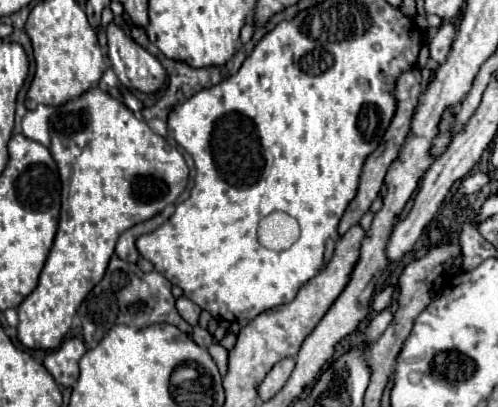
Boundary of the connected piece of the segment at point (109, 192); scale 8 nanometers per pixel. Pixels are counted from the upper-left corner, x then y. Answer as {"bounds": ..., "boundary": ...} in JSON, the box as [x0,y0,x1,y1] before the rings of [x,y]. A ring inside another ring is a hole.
{"bounds":[18,87,188,349],"boundary":[[[94,87],[84,95],[66,101],[50,117],[50,153],[58,165],[62,183],[62,209],[54,245],[50,249],[48,261],[40,273],[38,287],[20,303],[18,307],[18,341],[28,349],[56,349],[68,329],[76,309],[90,293],[90,289],[102,279],[108,261],[114,253],[114,245],[126,229],[146,219],[158,215],[166,205],[178,201],[188,183],[188,165],[182,153],[170,145],[164,137],[154,133],[146,121],[136,119],[136,115],[110,93]],[[154,179],[168,187],[168,195],[154,195]]]}

